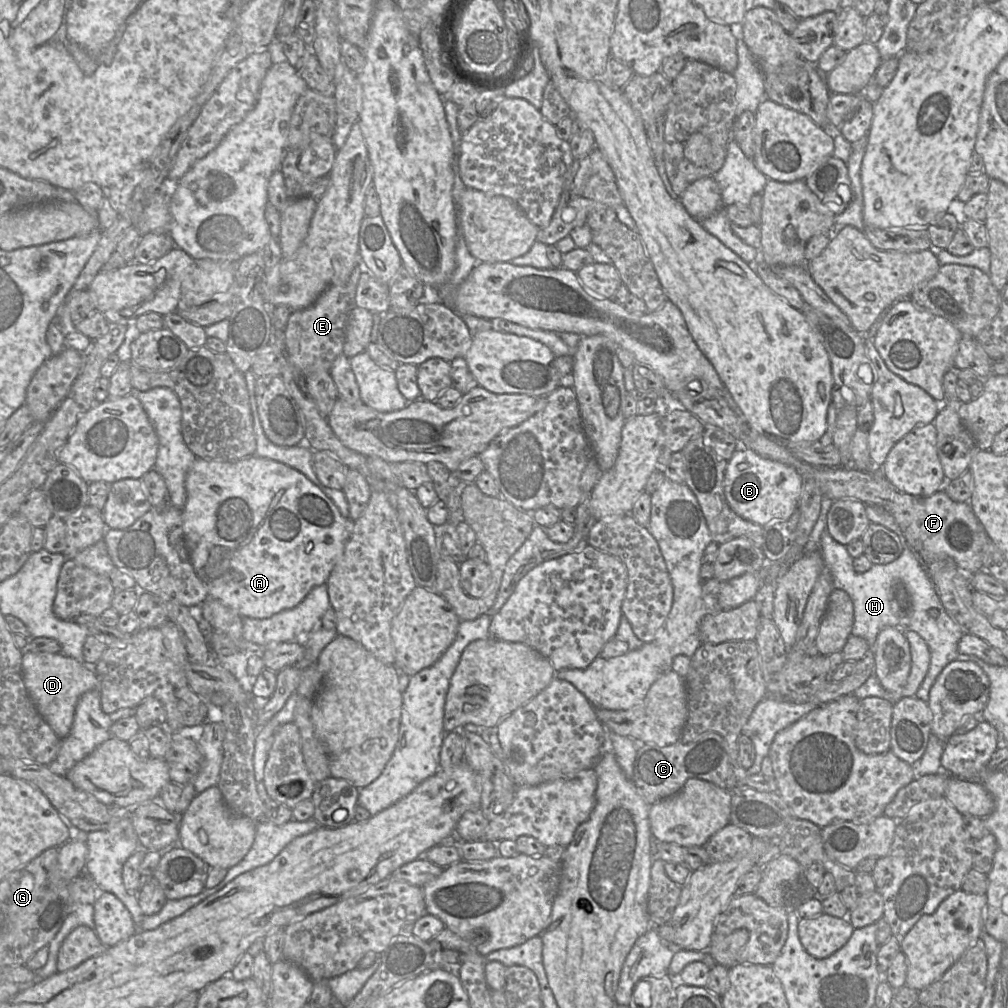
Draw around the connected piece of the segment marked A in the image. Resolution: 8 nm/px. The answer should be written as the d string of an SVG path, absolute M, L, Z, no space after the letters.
M253 455L237 461L216 461L197 458L185 479L186 503L182 508L183 531L190 561L198 577L205 584L209 598L220 601L242 617L265 619L283 610L297 606L310 592L327 579L341 555L351 534L353 521L344 518L335 504L305 475L286 464Z

